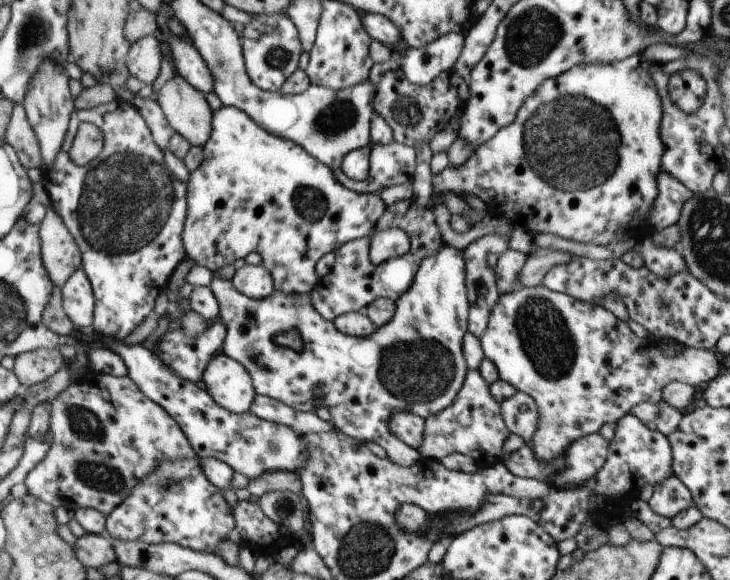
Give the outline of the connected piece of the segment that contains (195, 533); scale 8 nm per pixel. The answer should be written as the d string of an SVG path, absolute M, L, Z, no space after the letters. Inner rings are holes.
M178 458L178 460L160 462L158 468L152 470L152 474L139 480L140 484L132 488L132 494L127 500L106 517L105 532L113 540L122 540L122 542L142 541L146 544L172 542L198 552L215 554L220 542L224 542L228 534L231 534L235 518L232 518L231 506L226 504L220 490L206 478L198 460L198 458Z

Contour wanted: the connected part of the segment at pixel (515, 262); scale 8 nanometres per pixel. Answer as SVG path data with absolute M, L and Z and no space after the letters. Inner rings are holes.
M506 249L506 252L500 254L496 262L496 288L500 294L508 294L520 288L520 280L518 274L522 270L522 266L526 264L527 254Z

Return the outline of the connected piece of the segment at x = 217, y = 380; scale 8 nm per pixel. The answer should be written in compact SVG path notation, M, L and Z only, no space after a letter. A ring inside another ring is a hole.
M223 352L211 358L202 379L208 394L226 410L246 413L255 402L257 393L251 373Z

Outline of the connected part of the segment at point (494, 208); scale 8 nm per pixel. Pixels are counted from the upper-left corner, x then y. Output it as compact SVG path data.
M644 54L629 56L624 60L612 62L612 64L585 64L582 66L574 66L568 72L560 74L556 78L544 80L536 92L524 100L522 108L516 114L516 120L510 126L502 127L490 140L479 145L474 154L460 168L452 168L448 166L433 175L434 196L432 196L433 204L443 204L442 194L452 192L458 194L460 198L464 196L476 196L487 205L487 210L492 215L504 216L514 227L521 227L530 235L535 234L553 234L572 242L582 244L594 244L594 246L606 246L610 242L622 242L622 240L630 240L637 243L646 237L652 236L655 231L650 227L648 222L648 212L652 210L652 204L656 202L658 196L658 180L656 176L662 171L662 156L664 156L664 142L660 138L660 123L662 120L662 103L658 96L656 84L650 76L649 61Z

